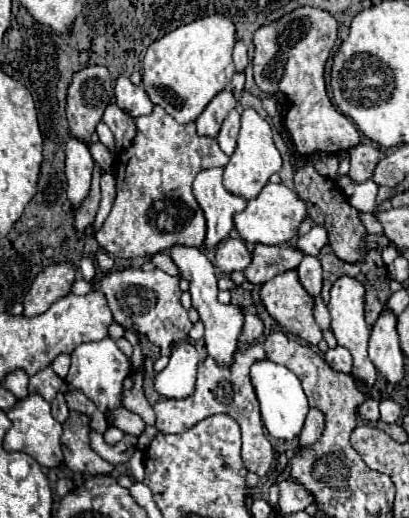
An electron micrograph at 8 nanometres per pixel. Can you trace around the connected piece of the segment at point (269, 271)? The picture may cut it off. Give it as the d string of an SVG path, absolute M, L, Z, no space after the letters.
M257 244L253 250L251 264L245 268L243 274L251 284L261 286L263 282L275 278L277 274L295 270L299 266L301 258L303 258L301 250L291 248L291 246Z

